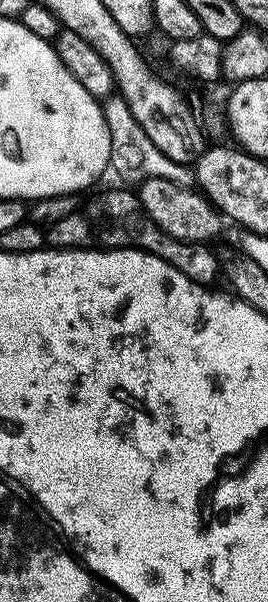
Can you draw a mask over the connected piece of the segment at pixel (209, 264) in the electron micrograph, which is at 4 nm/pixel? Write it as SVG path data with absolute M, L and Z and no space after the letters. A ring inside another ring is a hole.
M109 189L106 193L101 193L89 206L82 208L76 213L67 215L67 219L59 219L59 223L48 226L47 241L52 248L55 249L80 249L82 247L132 247L134 249L144 249L146 253L155 255L159 259L163 259L167 263L171 263L171 267L175 267L179 271L183 271L183 275L187 275L187 279L191 279L195 283L209 287L214 283L217 273L219 277L219 265L217 269L217 257L209 250L210 246L205 243L195 241L180 241L171 235L164 233L155 222L143 211L141 200L137 198L136 192L128 193L125 189Z

